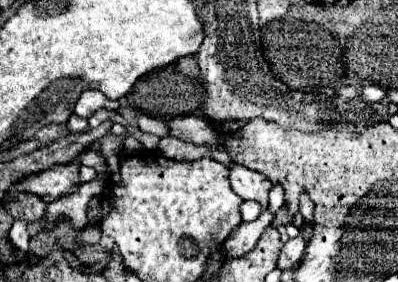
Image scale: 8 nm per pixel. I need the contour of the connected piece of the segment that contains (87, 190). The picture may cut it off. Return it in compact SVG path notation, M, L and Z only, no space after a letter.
M94 179L94 181L90 181L90 183L80 185L80 189L78 189L76 193L70 193L68 197L60 197L58 201L50 203L50 205L46 207L46 217L44 217L46 225L48 225L48 227L54 227L56 217L66 215L76 229L84 229L84 227L88 225L86 205L88 205L88 201L90 201L96 193L102 193L104 189L106 189L106 183L100 181L100 179Z

